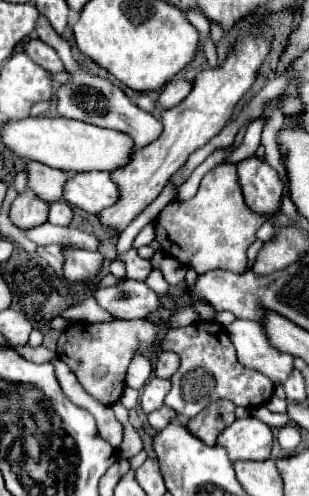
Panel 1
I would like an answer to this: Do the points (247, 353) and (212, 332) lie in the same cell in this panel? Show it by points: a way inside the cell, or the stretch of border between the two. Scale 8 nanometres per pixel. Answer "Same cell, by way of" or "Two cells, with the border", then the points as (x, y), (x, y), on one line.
Two cells, with the border (226, 327), (229, 338), (235, 347), (240, 365), (258, 370), (267, 378), (270, 378), (274, 385)

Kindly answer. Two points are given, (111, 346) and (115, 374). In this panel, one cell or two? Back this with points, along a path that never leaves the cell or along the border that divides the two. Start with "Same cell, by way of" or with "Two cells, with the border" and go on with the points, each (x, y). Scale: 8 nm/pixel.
Same cell, by way of (114, 360)

